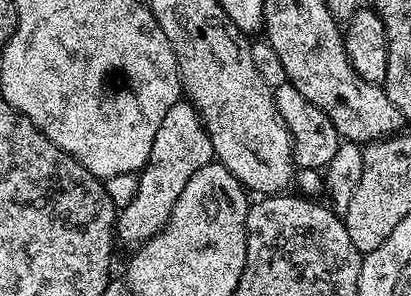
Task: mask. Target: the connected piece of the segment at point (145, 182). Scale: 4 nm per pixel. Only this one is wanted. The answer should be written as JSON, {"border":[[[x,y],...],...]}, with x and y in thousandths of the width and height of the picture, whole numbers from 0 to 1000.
{"border":[[[440,334],[404,375],[394,416],[384,429],[384,456],[375,456],[375,497],[365,497],[365,537],[338,588],[336,645],[324,682],[290,709],[282,736],[280,797],[302,814],[348,821],[389,784],[414,740],[414,713],[423,686],[433,686],[433,659],[462,618],[462,591],[482,578],[482,564],[518,554],[521,520],[511,456],[491,416],[487,382],[467,358],[467,345]]]}

